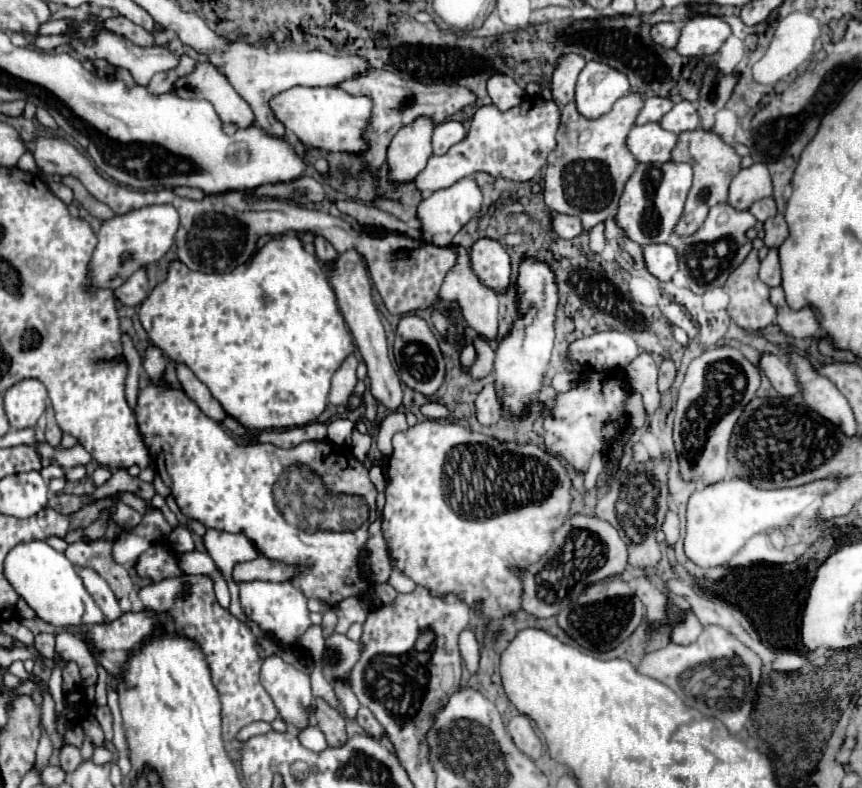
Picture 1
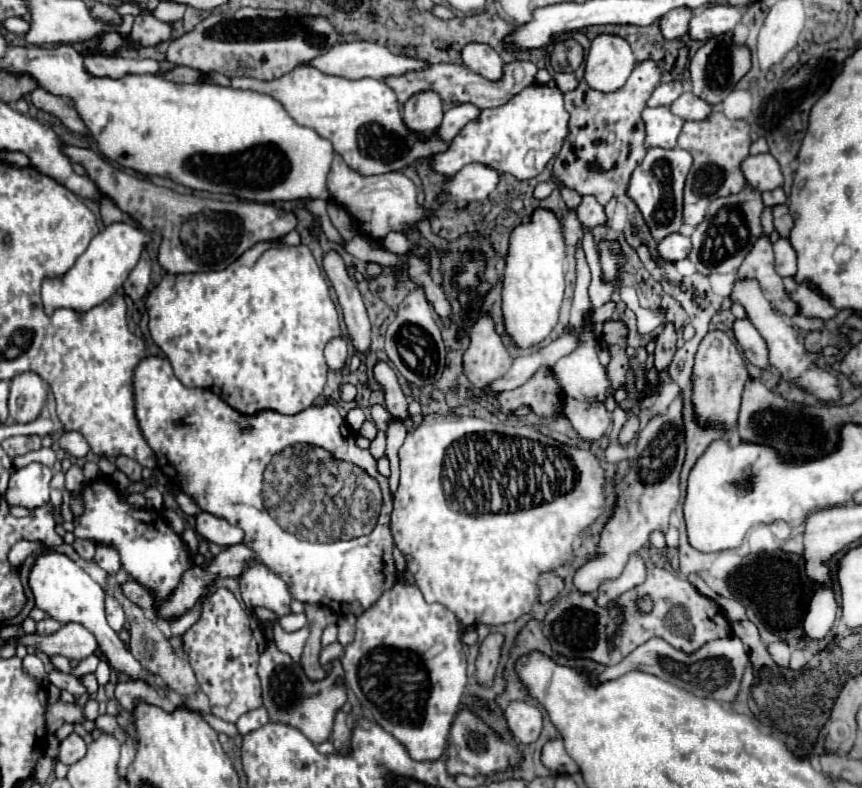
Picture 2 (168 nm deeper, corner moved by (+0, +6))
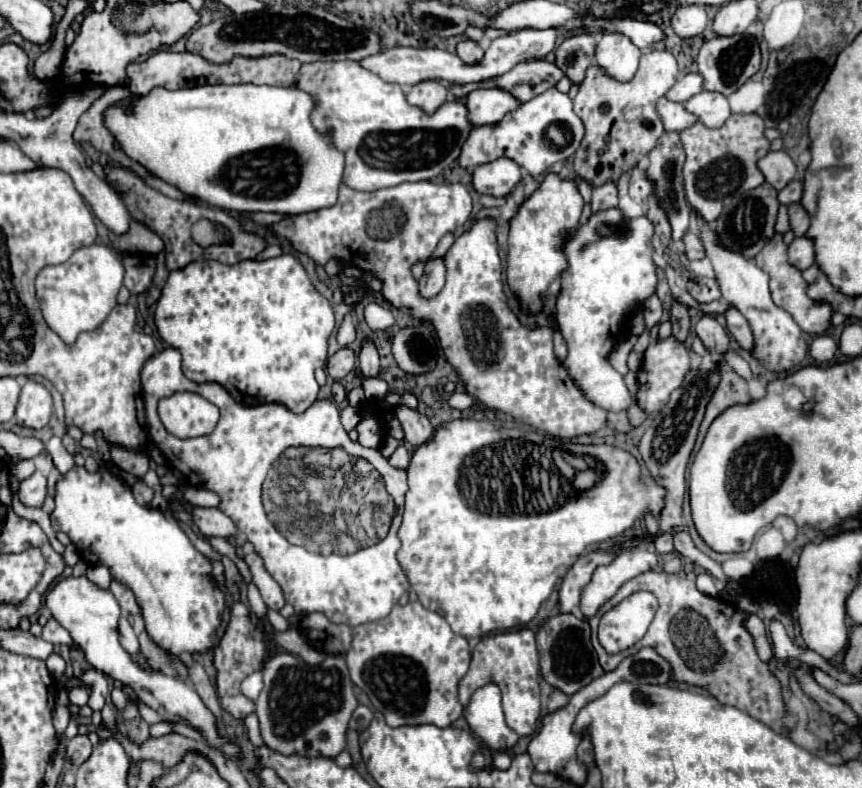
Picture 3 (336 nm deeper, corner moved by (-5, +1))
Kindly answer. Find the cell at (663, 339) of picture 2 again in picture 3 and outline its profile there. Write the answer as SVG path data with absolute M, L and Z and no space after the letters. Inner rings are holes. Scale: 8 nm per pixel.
M673 302L673 308L671 308L671 324L673 324L673 336L675 340L679 342L685 342L687 338L687 332L689 332L689 310L677 302Z

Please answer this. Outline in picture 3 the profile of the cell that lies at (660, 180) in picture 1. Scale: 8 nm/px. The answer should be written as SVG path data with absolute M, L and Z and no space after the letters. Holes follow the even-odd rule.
M663 134L659 138L657 146L649 152L649 166L645 170L647 180L653 184L653 192L657 196L657 202L669 218L673 240L683 238L685 230L689 228L689 216L691 216L691 208L689 208L689 202L685 198L685 190L683 190L683 164L685 164L685 152L679 142L679 134Z

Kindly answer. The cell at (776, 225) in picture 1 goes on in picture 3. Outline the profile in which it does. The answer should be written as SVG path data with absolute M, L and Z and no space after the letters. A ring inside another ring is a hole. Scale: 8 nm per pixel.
M791 204L789 206L789 224L795 236L805 236L809 228L809 216L801 204Z

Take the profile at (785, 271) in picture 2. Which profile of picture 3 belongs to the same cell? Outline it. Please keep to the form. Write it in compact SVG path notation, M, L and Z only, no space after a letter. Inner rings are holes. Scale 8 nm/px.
M805 236L795 238L789 244L789 260L791 264L795 264L795 268L799 268L801 272L807 270L813 262L815 262L815 250L813 250L813 242Z

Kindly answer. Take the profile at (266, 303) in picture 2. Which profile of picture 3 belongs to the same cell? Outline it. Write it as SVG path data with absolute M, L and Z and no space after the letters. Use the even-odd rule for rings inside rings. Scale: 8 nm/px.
M283 254L283 256L277 256L277 258L269 258L269 260L243 260L243 262L233 264L233 266L225 266L225 264L219 264L219 262L191 262L189 266L171 272L169 280L167 280L167 284L161 292L161 298L157 302L157 308L155 308L155 326L157 326L159 336L167 342L167 346L181 352L181 356L183 356L183 374L191 382L197 382L197 384L217 382L239 404L245 404L245 406L259 406L259 404L277 402L277 404L285 404L295 414L303 414L317 400L317 394L319 394L319 384L315 380L315 370L323 368L327 364L327 340L329 340L331 332L335 330L335 316L333 316L333 310L331 310L329 302L313 286L305 266L295 256Z

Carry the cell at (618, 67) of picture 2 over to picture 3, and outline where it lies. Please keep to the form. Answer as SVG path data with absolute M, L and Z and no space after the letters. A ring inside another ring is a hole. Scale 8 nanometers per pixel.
M603 32L597 42L595 60L613 80L627 82L637 72L641 50L619 32Z

